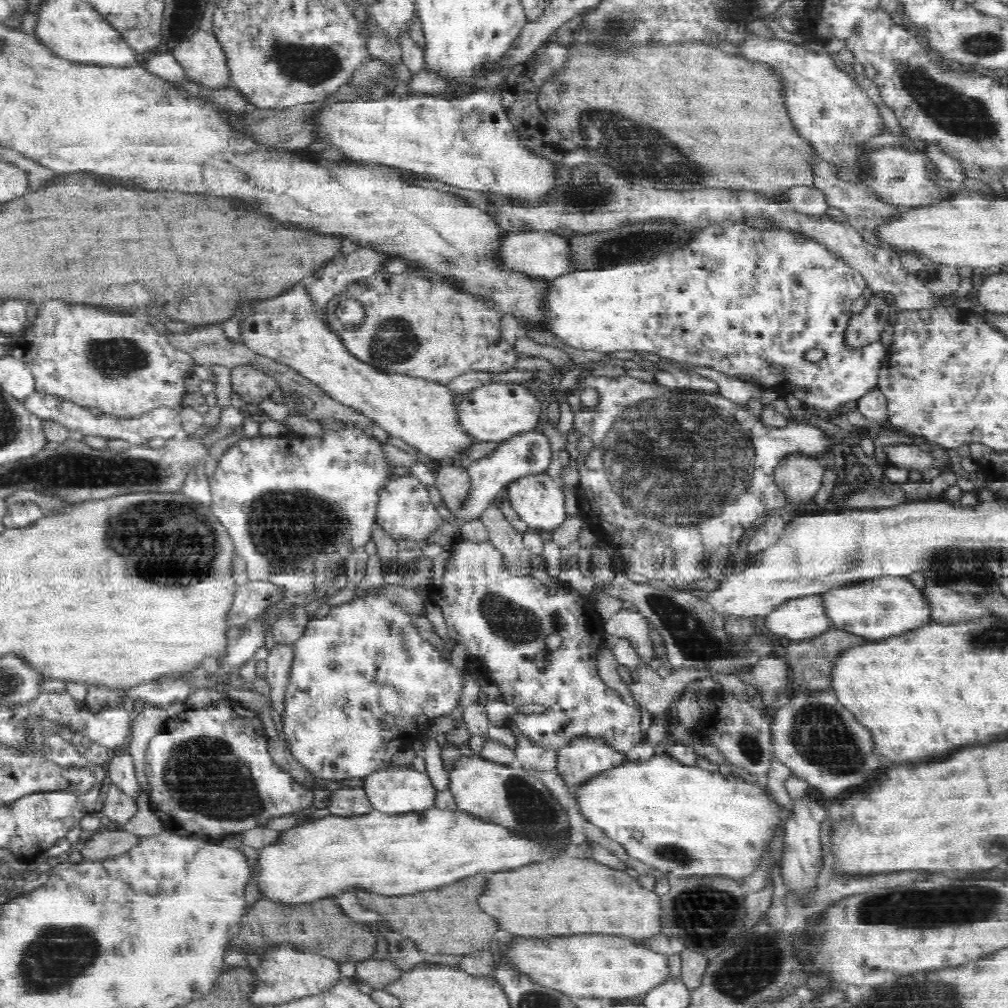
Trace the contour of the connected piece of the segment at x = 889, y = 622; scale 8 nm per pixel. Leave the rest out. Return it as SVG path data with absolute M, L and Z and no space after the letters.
M883 576L854 583L825 593L824 603L834 627L843 628L866 638L890 638L915 631L934 622L927 594L916 588L908 577Z

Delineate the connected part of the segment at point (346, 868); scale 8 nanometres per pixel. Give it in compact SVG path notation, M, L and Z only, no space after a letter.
M438 807L406 815L390 815L376 809L368 814L354 816L330 814L277 834L280 836L276 836L272 844L262 846L256 864L248 872L249 879L256 880L260 894L270 902L280 904L308 904L328 896L344 894L352 888L364 888L386 896L412 894L452 884L454 880L476 872L508 870L532 860L546 860L556 854L552 848L538 846L512 836L512 832L504 832L504 827L484 822L460 810L447 811Z

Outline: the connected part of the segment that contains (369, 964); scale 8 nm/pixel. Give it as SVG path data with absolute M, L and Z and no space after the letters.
M384 957L381 960L364 959L356 963L356 978L369 983L374 989L384 989L404 974L395 960Z

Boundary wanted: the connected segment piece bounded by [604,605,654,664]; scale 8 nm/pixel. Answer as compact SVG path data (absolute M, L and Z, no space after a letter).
M626 605L618 614L612 614L612 618L604 623L605 630L610 634L628 640L639 663L648 664L654 658L654 644L650 637L652 624L631 605Z

